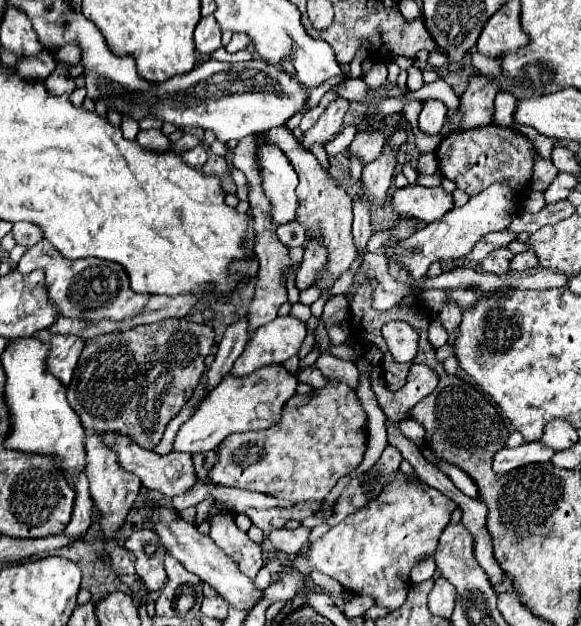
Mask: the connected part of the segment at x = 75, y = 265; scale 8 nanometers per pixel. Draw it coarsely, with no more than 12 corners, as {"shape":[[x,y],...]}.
{"shape":[[48,240],[28,248],[20,274],[46,272],[62,316],[126,320],[146,294],[120,264],[66,260]]}

